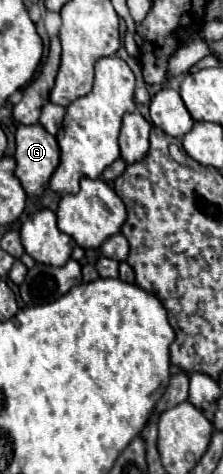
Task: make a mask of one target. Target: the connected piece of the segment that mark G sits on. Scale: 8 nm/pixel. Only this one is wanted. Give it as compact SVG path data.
M40 124L16 130L16 176L28 196L42 196L52 172L60 164L60 148Z

